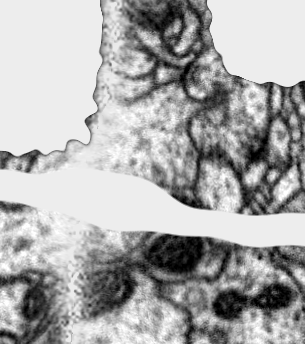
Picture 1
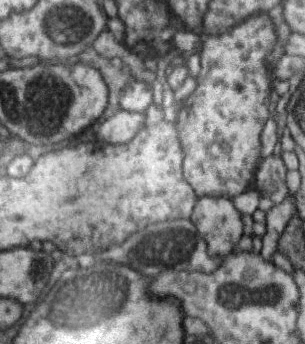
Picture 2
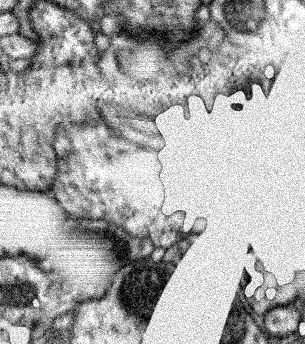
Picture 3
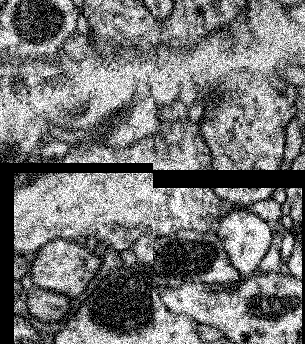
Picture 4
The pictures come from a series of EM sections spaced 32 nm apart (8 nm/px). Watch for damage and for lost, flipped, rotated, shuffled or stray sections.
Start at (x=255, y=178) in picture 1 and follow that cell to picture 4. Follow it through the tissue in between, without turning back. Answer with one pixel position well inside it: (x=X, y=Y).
(x=267, y=210)

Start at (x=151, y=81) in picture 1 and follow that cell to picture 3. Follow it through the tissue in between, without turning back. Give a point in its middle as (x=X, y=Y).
(x=140, y=131)

